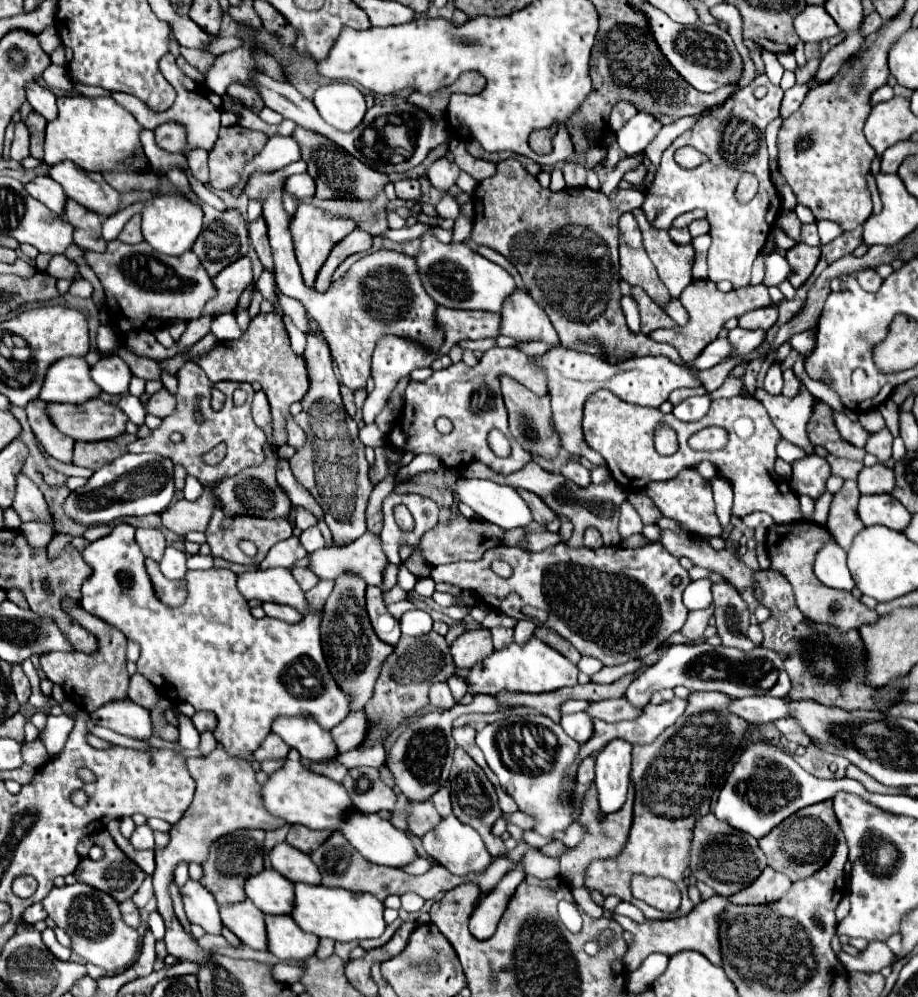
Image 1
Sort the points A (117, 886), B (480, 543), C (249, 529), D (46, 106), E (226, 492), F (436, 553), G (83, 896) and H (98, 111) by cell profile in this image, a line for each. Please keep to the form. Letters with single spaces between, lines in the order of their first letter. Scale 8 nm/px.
A
B F
C
D
E
G
H

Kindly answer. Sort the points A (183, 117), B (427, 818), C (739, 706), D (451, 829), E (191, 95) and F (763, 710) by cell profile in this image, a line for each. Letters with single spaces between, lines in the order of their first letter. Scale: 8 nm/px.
A E
B
C F
D

